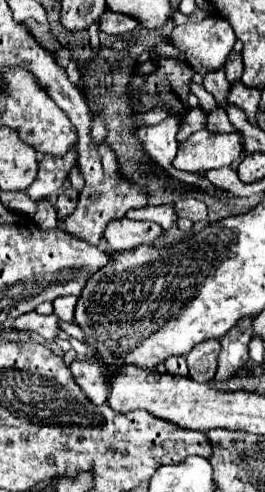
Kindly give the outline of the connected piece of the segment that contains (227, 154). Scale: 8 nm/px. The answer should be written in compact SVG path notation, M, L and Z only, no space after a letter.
M200 129L178 149L174 159L174 167L196 173L200 169L218 169L228 167L234 159L244 155L244 139L242 133L214 133L208 129Z

